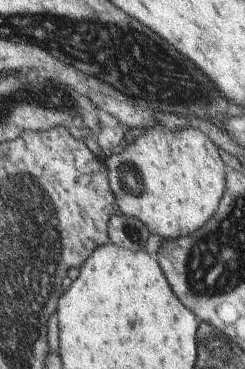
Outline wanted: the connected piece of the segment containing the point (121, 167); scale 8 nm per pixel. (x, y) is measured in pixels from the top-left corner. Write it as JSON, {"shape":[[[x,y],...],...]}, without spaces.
{"shape":[[[148,128],[120,153],[106,157],[109,170],[109,188],[116,197],[119,213],[136,218],[148,233],[158,235],[162,241],[168,238],[186,237],[213,217],[220,199],[224,197],[224,163],[218,157],[216,147],[208,136],[194,128],[170,131],[165,128]]]}

